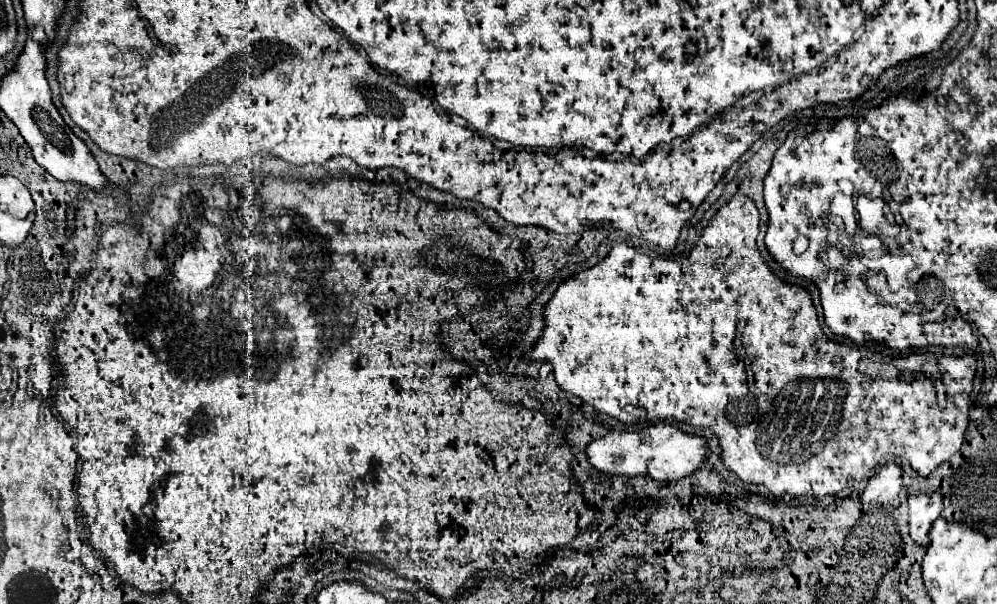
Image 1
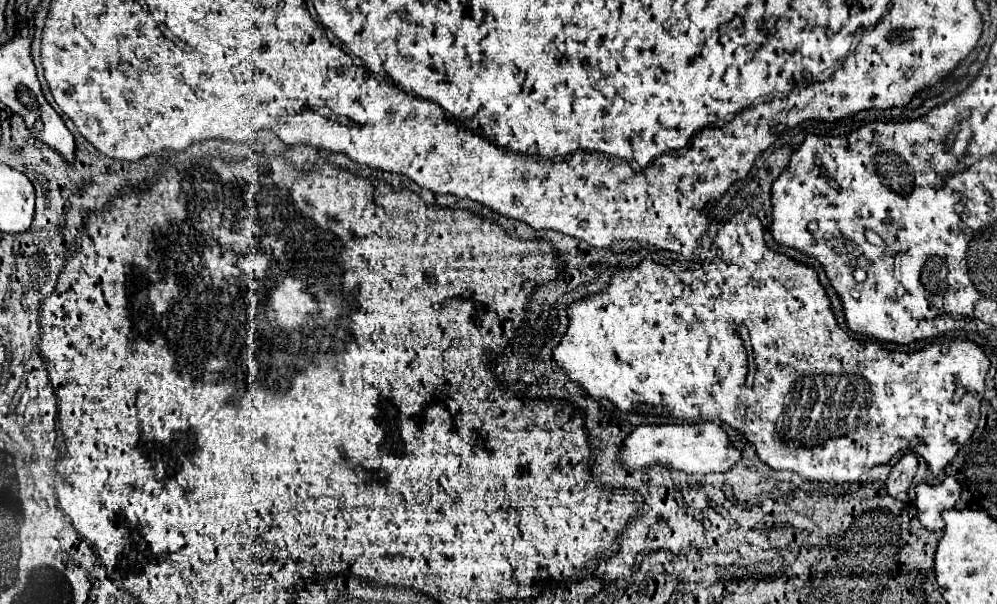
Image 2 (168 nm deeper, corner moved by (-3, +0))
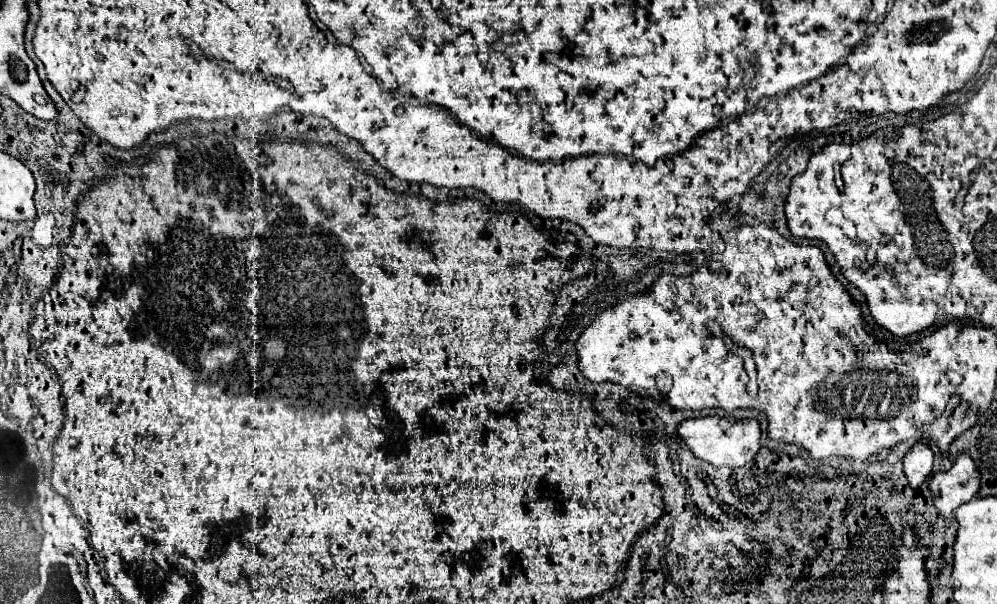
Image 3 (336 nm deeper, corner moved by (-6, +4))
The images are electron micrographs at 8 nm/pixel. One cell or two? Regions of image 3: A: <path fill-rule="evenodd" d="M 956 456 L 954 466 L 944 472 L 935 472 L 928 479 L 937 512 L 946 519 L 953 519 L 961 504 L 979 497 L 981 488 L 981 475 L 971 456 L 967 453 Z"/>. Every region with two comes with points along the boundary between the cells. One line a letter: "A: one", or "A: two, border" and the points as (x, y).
A: one

